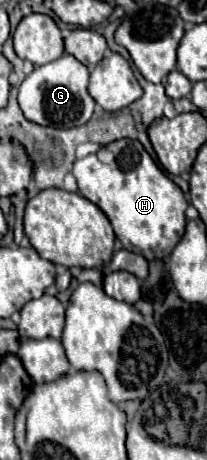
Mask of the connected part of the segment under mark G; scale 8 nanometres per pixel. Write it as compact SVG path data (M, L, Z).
M64 53L56 61L34 67L18 89L18 103L26 119L48 127L78 127L84 125L92 113L96 101L88 93L88 67L76 61L70 53Z

